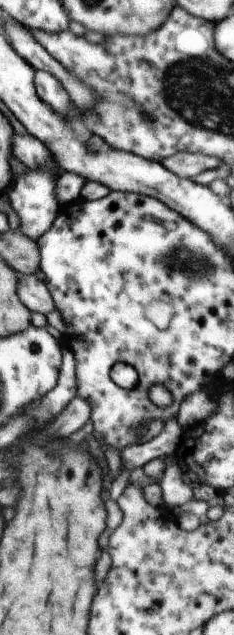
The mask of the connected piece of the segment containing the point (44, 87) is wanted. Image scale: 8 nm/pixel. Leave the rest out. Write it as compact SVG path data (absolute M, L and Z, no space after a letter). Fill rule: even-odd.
M35 70L33 82L40 99L56 113L68 119L67 113L71 99L62 82L46 70Z

